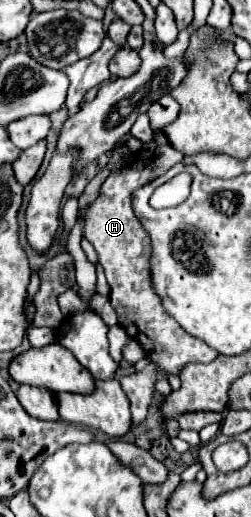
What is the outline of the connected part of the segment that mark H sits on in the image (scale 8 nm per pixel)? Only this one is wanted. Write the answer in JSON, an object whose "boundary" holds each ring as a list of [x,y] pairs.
{"boundary":[[[133,154],[131,162],[123,166],[119,172],[115,172],[115,176],[109,176],[101,186],[99,198],[85,214],[85,230],[83,230],[83,236],[95,246],[99,254],[99,264],[105,268],[107,282],[111,286],[109,300],[117,312],[119,324],[125,328],[125,332],[131,338],[135,338],[143,346],[147,358],[153,362],[143,372],[119,380],[131,402],[133,424],[143,422],[147,416],[147,408],[155,392],[153,386],[155,368],[163,368],[165,374],[171,372],[179,374],[181,366],[189,362],[213,362],[219,356],[217,350],[209,348],[203,340],[189,336],[169,314],[165,314],[161,300],[151,288],[151,278],[149,278],[151,240],[131,210],[131,192],[147,184],[149,178],[151,178],[151,162]]]}

